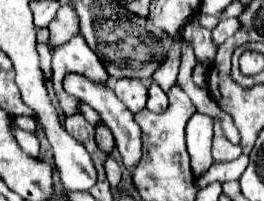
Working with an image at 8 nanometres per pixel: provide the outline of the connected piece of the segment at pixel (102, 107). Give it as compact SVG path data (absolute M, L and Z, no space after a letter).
M66 74L66 76L64 76L64 90L66 90L68 94L72 94L72 96L84 100L86 104L90 104L90 106L102 116L104 124L112 130L112 134L114 134L114 138L116 138L116 148L118 148L120 154L122 154L124 166L126 166L128 170L132 170L132 168L138 164L140 156L142 156L142 154L140 154L140 148L142 148L140 134L142 134L142 132L140 132L140 128L138 128L138 124L136 124L136 120L134 120L134 114L122 104L122 100L118 100L118 96L114 96L114 90L112 90L108 84L92 82L92 80L88 80L86 76L82 76L82 74Z

